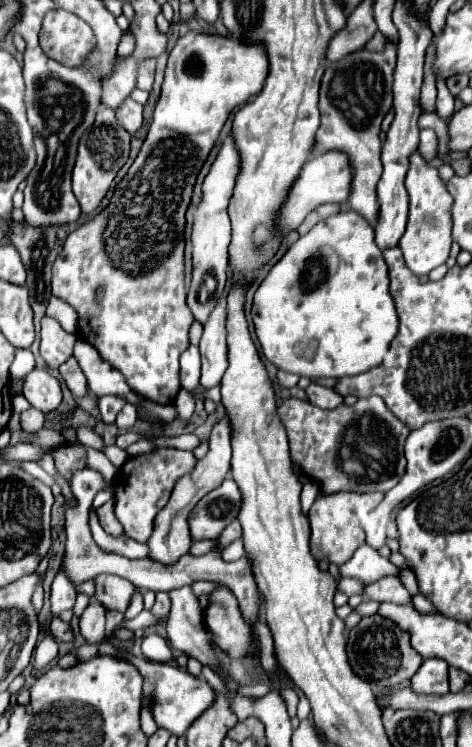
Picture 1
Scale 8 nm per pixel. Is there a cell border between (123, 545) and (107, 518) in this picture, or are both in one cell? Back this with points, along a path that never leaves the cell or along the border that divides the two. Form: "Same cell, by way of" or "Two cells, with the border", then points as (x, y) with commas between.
Two cells, with the border (96, 510), (100, 525), (105, 532), (113, 536), (120, 536), (124, 533)

